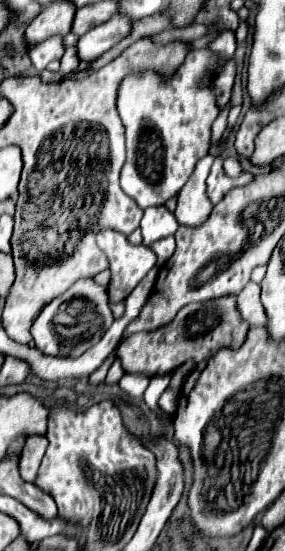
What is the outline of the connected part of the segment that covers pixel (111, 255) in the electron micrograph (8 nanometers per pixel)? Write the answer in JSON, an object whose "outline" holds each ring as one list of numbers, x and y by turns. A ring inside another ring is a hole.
{"outline":[[103,229,97,235,97,245,109,259,109,301,125,301,125,297,135,289,135,285,139,285,145,273,157,263,157,255,149,247,131,245,123,233,113,229]]}

